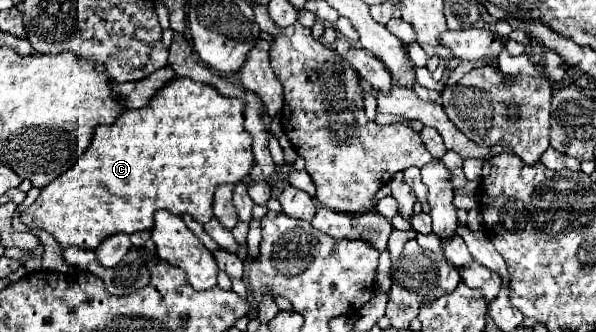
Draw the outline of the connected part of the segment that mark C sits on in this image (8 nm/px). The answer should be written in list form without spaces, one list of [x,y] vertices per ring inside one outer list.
[[[176,77],[174,81],[170,81],[152,101],[148,107],[144,109],[126,109],[120,119],[114,123],[114,125],[102,125],[94,131],[94,139],[92,139],[92,145],[88,147],[88,151],[80,157],[80,161],[68,169],[66,173],[62,173],[60,177],[56,177],[50,185],[46,185],[40,193],[40,197],[26,209],[22,211],[20,215],[20,221],[30,227],[30,229],[44,229],[48,231],[58,243],[62,249],[68,249],[68,247],[78,247],[78,249],[90,249],[94,251],[106,237],[110,235],[116,235],[116,233],[126,233],[126,235],[132,235],[136,231],[150,231],[154,227],[154,213],[160,211],[160,209],[166,209],[166,211],[172,211],[176,215],[184,215],[188,213],[194,221],[198,223],[206,223],[214,217],[212,213],[212,199],[214,199],[214,191],[218,185],[222,183],[240,183],[250,171],[252,171],[252,165],[254,165],[254,157],[252,157],[252,137],[248,137],[248,133],[244,133],[244,103],[240,99],[226,99],[222,97],[220,93],[216,93],[216,89],[212,89],[210,85],[204,85],[204,83],[198,83],[198,81],[192,81],[192,79],[186,79],[186,77]]]

